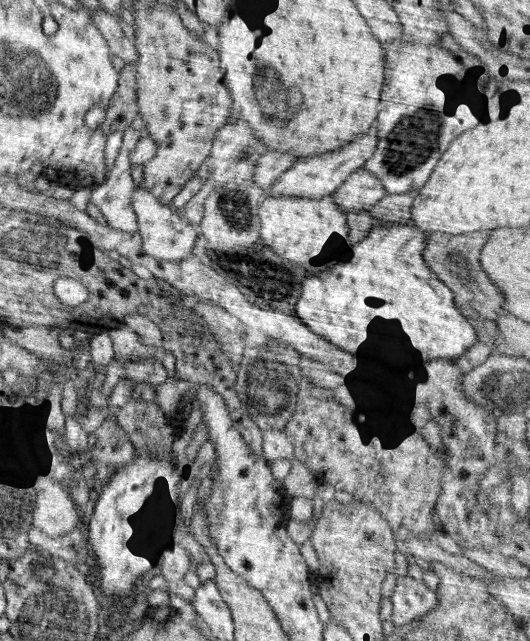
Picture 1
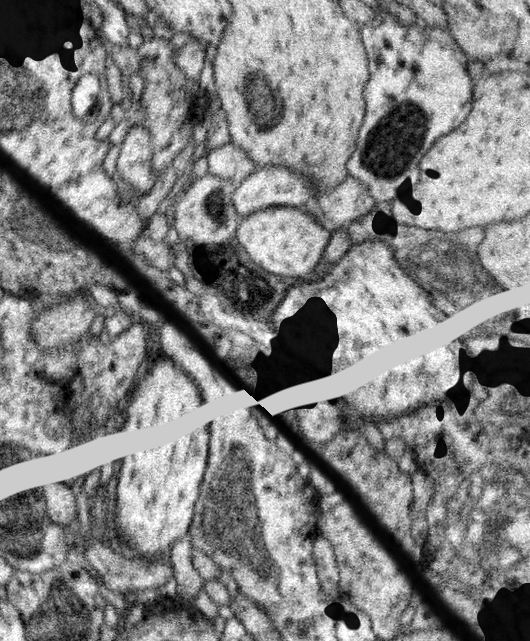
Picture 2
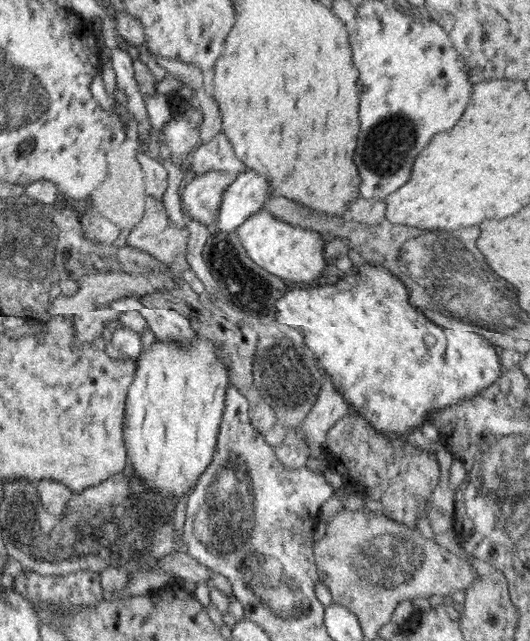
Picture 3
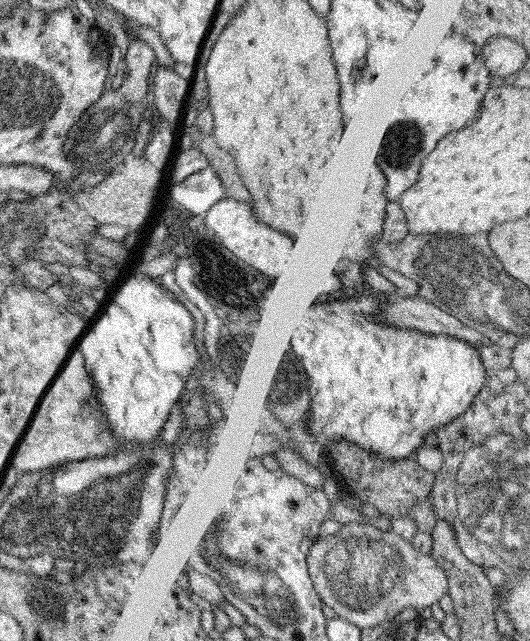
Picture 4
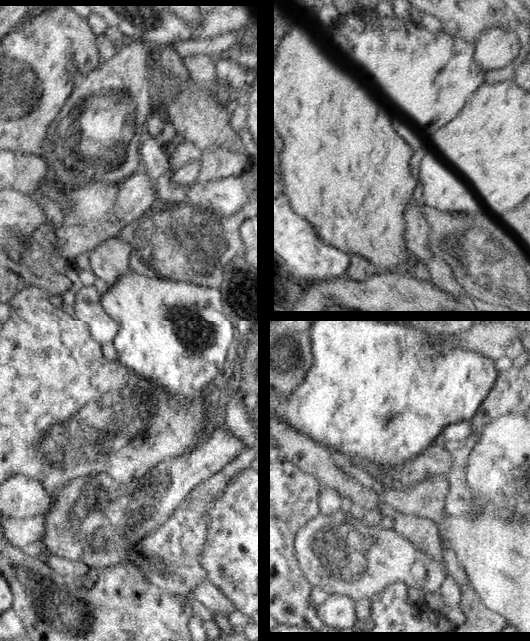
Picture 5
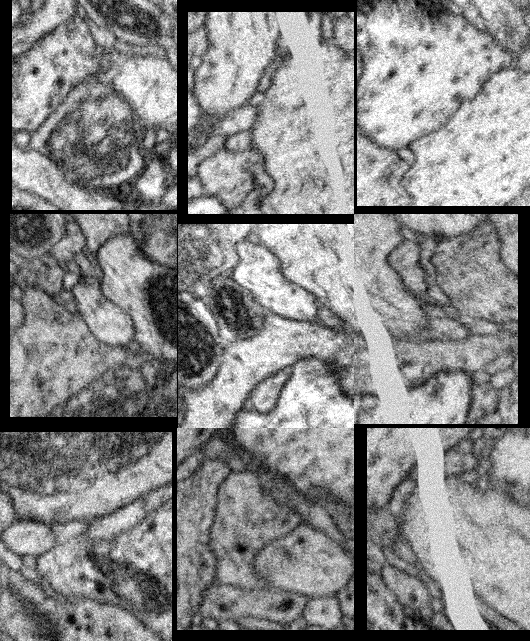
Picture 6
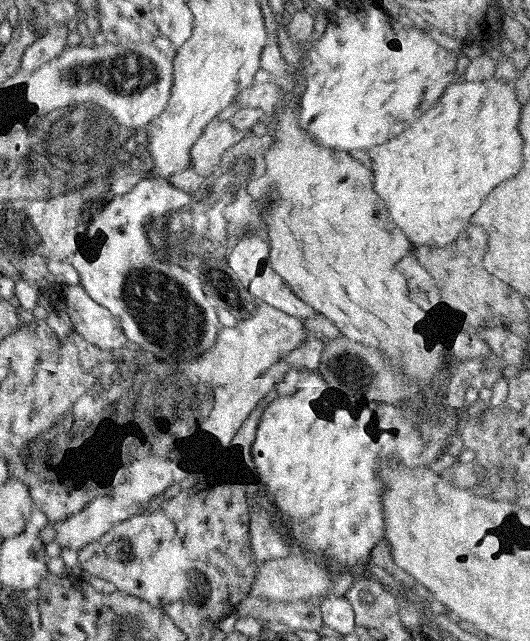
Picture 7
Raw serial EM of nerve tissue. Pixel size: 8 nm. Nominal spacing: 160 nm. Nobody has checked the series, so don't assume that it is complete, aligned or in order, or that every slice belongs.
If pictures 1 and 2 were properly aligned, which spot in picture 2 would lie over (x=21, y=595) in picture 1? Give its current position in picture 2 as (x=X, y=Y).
(x=29, y=600)

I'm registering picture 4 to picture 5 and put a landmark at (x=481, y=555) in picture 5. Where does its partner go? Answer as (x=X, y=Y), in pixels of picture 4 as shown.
(x=474, y=576)

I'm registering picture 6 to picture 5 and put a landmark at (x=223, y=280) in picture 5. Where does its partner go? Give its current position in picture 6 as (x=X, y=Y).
(x=217, y=294)

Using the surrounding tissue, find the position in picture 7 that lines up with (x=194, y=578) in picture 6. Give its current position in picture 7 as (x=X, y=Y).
(x=226, y=584)

